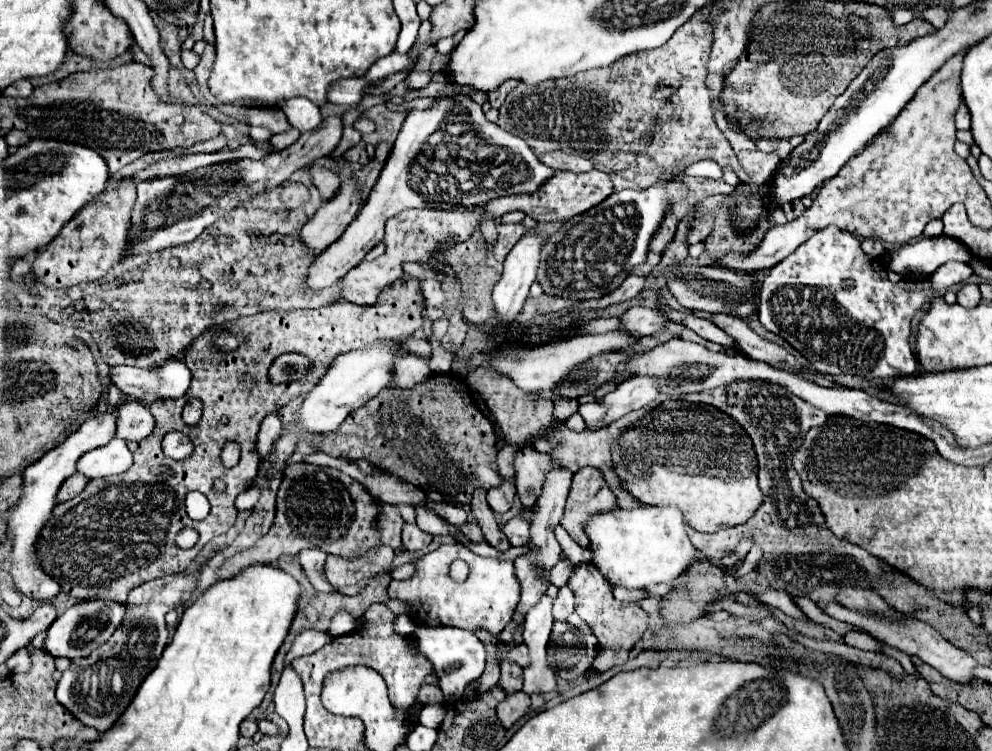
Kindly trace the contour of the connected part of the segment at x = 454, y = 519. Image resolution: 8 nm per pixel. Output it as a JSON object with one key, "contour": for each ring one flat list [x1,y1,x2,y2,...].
{"contour":[[432,502,430,506,432,506,438,514,442,514,450,524,454,524,454,526,458,526,458,528,466,524,466,514,464,514,462,508,452,506,452,504,444,504,444,502]]}

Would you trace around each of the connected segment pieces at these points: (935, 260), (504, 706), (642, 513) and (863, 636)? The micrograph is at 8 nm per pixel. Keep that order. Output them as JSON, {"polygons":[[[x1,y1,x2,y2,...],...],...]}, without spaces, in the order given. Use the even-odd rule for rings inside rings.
{"polygons":[[[948,236,938,238,922,238,914,244,908,244,896,252,890,252,886,256,888,268,892,268,898,274,914,274,918,278,930,276,934,268,938,268,944,262,960,260,968,262,972,256,958,244,958,240,950,240]],[[514,692,506,696,496,708,498,720,504,728,510,728,516,720,520,720,524,714,538,710,544,706,544,698,540,694,526,694,526,692]],[[640,506,632,510,618,508,614,512,598,514,594,520,590,520,590,524,586,524,592,564,602,572,602,576,606,576,610,584,624,586,628,590,672,582,694,562,706,560,706,556,690,542,686,526,688,522,678,508]],[[854,628,854,630,848,630,844,634,844,642,848,646,854,646,854,648,860,648,860,650,872,650,872,652,884,652,886,644,880,642,878,638,874,638,870,632,862,630,862,628]]]}

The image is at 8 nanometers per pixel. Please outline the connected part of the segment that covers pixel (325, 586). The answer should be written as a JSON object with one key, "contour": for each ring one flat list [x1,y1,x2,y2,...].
{"contour":[[302,550,302,552,298,554,298,560,300,560,302,568,306,570,310,584,312,584,314,588,322,590,322,592,332,592,334,588,332,588,332,586,328,584,328,580,320,574,320,570,322,570,326,558,328,558,328,554,322,552,322,550]]}

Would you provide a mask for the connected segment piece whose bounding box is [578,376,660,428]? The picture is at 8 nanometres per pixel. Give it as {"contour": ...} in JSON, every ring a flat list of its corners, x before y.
{"contour":[[634,376,624,380,614,392,606,394,602,404,580,404,578,412,586,420,588,428,602,428,622,418,624,414,638,410,660,396,660,378,658,376]]}

